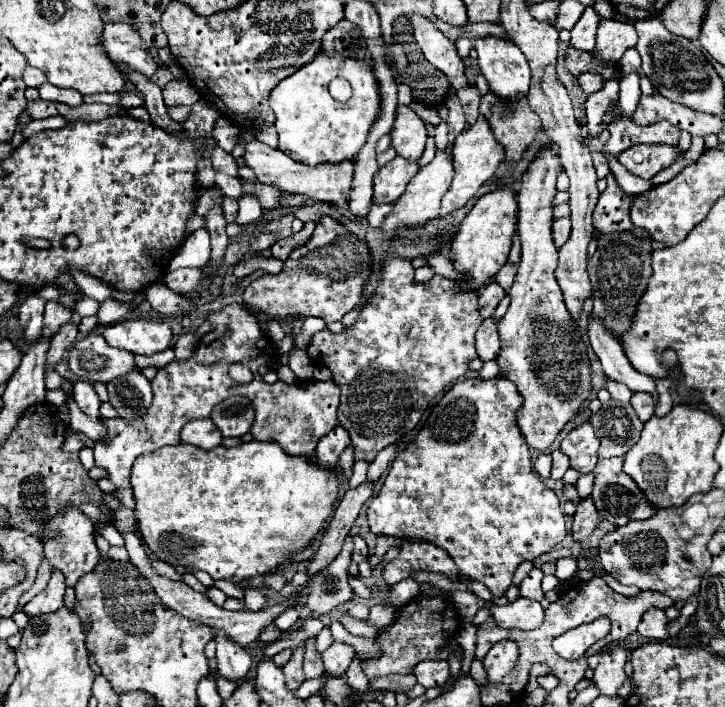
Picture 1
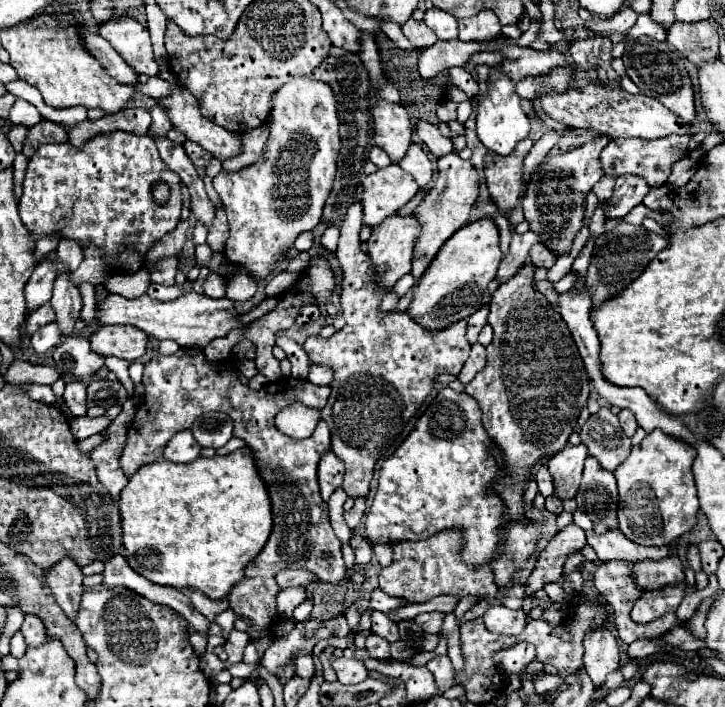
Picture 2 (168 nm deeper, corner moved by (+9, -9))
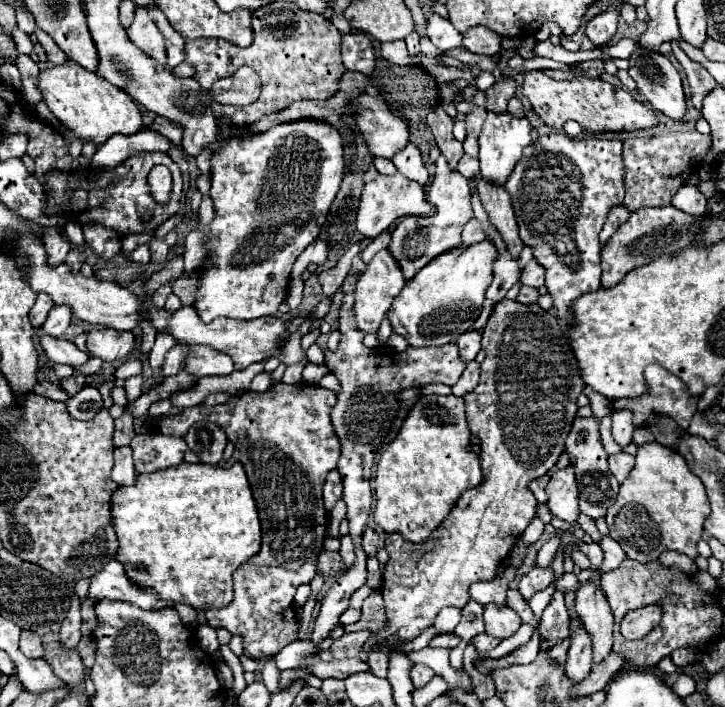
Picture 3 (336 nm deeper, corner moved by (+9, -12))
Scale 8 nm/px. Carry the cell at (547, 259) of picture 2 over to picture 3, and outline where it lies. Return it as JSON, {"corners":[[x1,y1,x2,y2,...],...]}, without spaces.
{"corners":[[530,260,530,262,524,266,524,270,522,270,520,282,526,284,526,286,540,288,540,286,544,284,544,268,538,266,534,260]]}

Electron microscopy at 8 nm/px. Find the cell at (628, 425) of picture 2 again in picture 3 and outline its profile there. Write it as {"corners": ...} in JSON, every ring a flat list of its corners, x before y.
{"corners":[[614,410,612,412,612,438,626,448,632,442,634,434,634,422,632,422,632,412,630,410]]}

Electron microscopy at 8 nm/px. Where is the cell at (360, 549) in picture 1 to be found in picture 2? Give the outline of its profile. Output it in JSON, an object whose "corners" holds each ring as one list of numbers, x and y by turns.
{"corners":[[356,531,356,533,352,535,350,545,352,545,354,553,356,553,356,563,358,563,358,565,370,563,370,559,372,559,372,545,370,545,370,541,366,541,366,537,364,537,360,531]]}

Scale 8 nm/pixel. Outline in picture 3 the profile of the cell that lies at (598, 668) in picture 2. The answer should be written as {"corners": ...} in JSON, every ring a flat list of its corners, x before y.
{"corners":[[592,582,580,584,576,592,576,612,584,630,592,638,594,664,604,662,612,654,612,610,604,592]]}

